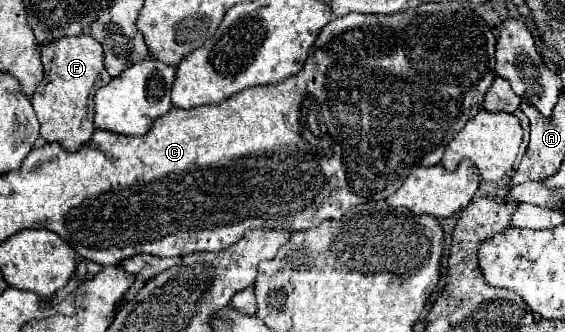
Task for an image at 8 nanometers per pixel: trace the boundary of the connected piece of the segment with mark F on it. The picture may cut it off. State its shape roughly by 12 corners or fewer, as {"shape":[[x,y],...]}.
{"shape":[[89,34],[41,48],[33,110],[45,142],[77,152],[109,84]]}

